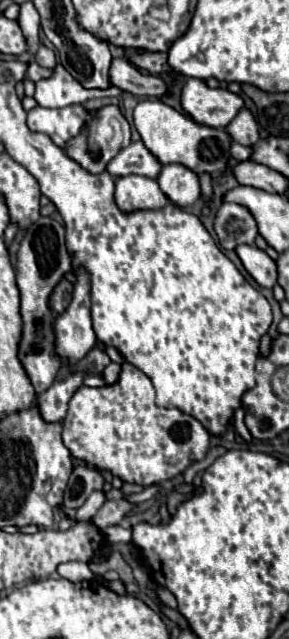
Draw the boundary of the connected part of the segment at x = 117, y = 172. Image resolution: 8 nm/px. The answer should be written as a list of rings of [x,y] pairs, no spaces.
[[[131,142],[127,148],[123,148],[107,166],[107,172],[111,176],[129,176],[139,174],[147,178],[157,178],[161,172],[161,162],[147,150],[147,146],[139,142]]]

